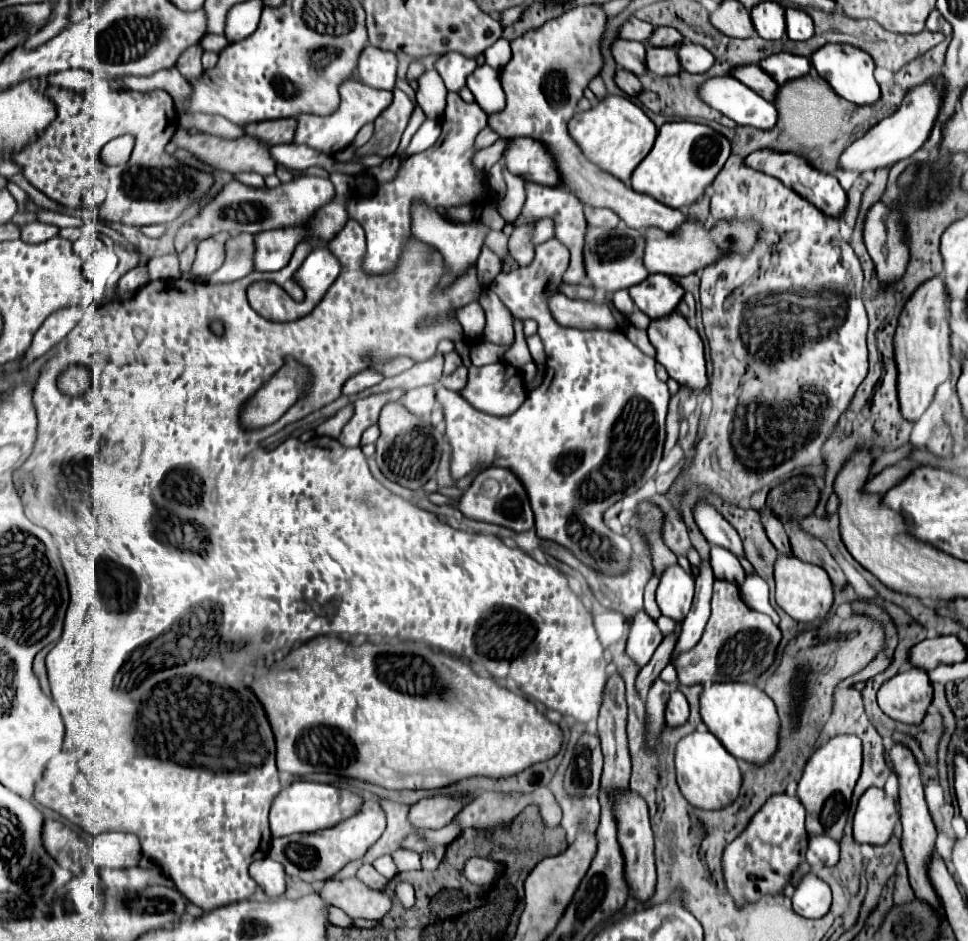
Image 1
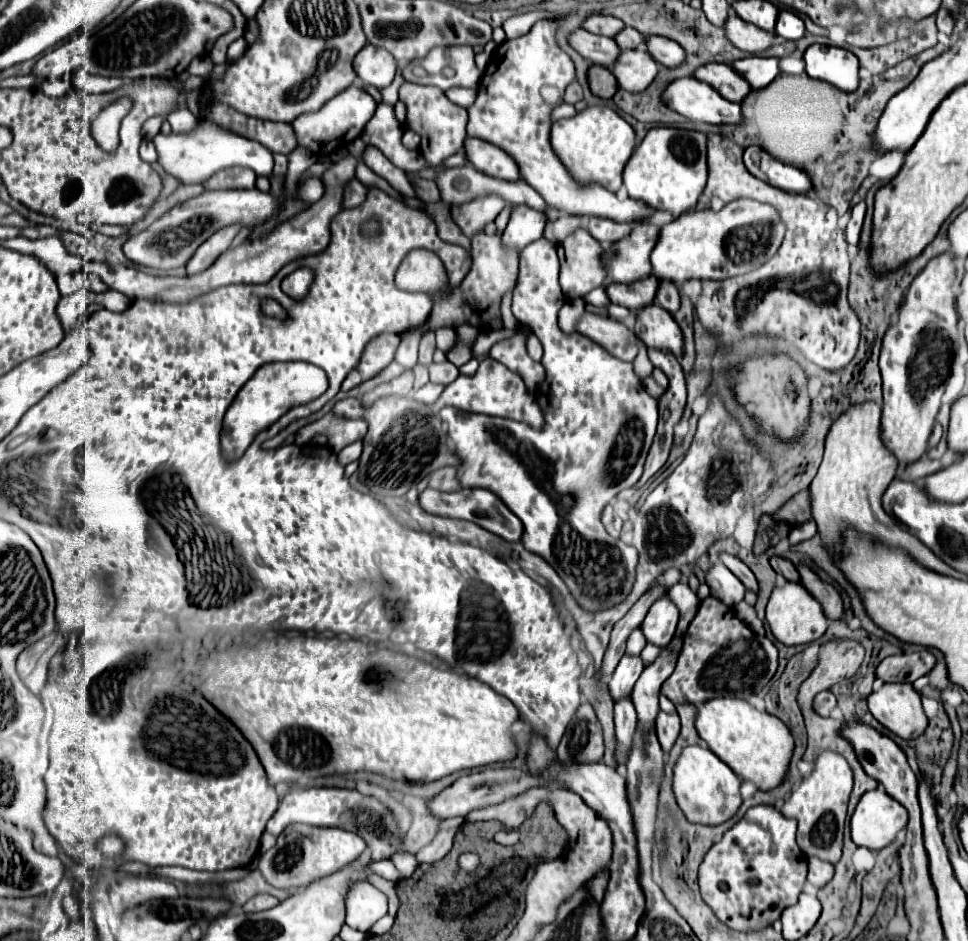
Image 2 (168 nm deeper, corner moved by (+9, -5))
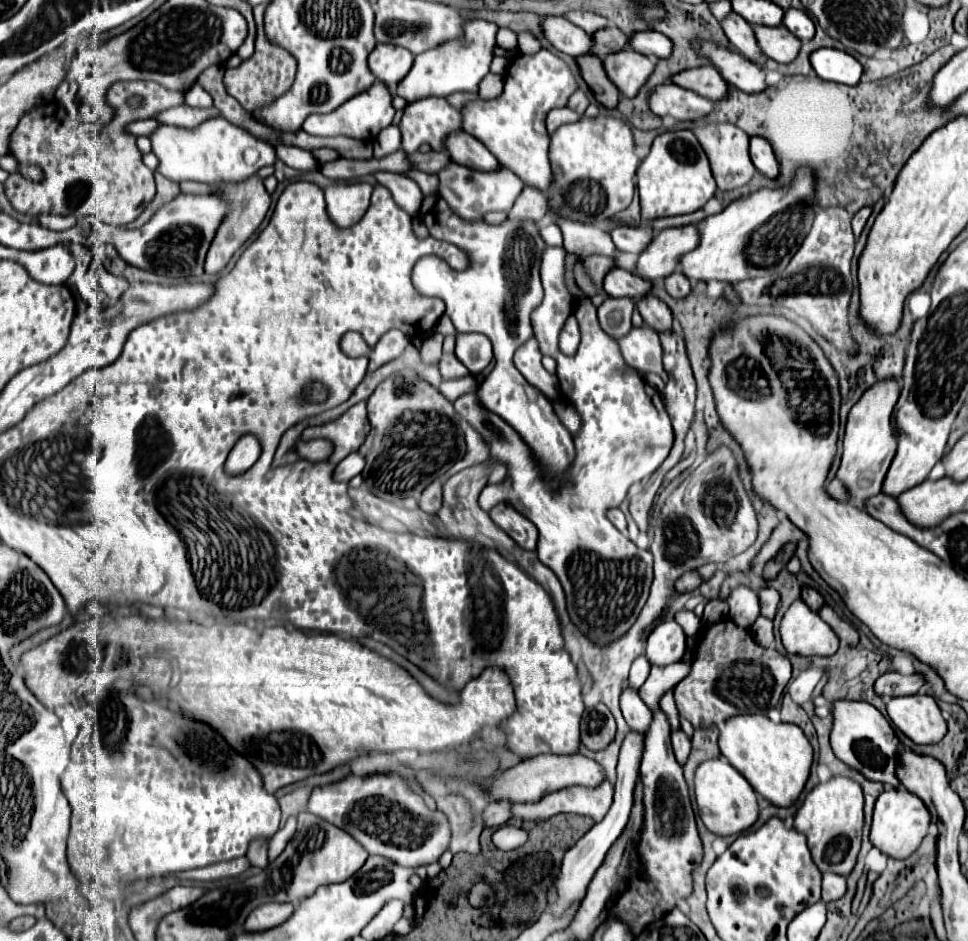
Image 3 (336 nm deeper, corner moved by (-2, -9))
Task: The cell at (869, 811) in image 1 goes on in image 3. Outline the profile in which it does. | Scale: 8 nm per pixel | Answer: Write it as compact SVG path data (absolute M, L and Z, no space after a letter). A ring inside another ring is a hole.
M905 788L885 790L875 802L869 840L875 848L879 848L887 856L909 858L925 838L929 822L931 822L931 814L915 794L909 794Z

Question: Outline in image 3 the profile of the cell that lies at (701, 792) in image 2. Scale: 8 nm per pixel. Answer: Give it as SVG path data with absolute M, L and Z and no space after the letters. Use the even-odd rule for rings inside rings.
M711 758L699 764L695 772L695 800L699 808L699 816L709 832L717 836L741 834L747 830L759 816L757 794L751 784L723 758Z

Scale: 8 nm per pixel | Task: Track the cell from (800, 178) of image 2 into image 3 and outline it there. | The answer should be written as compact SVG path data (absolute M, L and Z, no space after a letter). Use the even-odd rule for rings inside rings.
M751 138L751 162L755 164L755 168L765 174L767 178L779 178L779 164L775 160L775 154L769 146L769 142L765 142L765 138Z

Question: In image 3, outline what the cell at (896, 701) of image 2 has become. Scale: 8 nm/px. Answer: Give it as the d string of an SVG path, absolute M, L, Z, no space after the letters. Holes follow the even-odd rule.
M899 696L887 702L891 722L915 744L937 744L947 734L947 724L933 696Z

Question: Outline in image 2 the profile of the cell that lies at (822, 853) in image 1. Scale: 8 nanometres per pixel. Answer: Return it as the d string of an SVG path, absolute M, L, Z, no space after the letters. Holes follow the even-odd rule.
M810 858L808 860L808 882L814 888L826 886L826 882L830 882L832 876L834 876L834 866L832 864L822 862L818 858Z

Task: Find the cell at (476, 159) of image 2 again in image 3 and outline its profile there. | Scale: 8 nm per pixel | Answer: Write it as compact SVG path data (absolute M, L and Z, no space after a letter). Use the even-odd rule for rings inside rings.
M457 132L449 136L449 156L453 162L461 166L481 172L491 172L501 168L499 160L477 138L473 138L467 132Z

